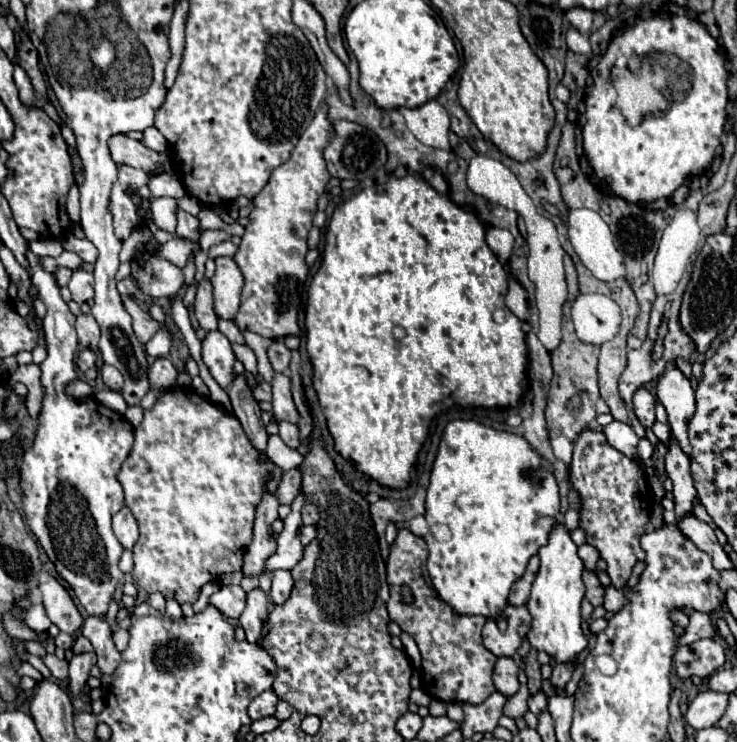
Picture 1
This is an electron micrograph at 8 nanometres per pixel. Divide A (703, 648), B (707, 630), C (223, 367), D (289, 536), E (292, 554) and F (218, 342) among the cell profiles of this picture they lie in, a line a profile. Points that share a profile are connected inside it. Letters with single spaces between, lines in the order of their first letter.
A
B
C F
D E

